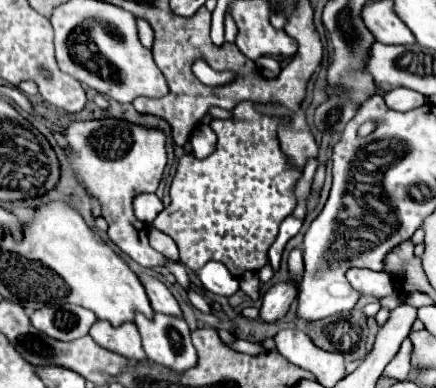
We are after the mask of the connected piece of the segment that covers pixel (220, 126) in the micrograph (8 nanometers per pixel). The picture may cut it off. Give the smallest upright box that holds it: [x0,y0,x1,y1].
[154,102,302,278]

